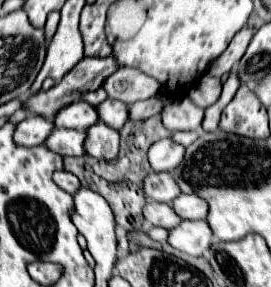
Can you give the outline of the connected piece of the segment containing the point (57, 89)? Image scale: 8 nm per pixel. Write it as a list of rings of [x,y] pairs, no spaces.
[[[85,56],[51,90],[29,96],[25,100],[25,108],[47,120],[53,120],[61,108],[81,100],[81,96],[85,92],[101,88],[103,82],[111,74],[117,72],[117,68],[119,68],[119,64],[113,56],[109,56],[109,58]]]

